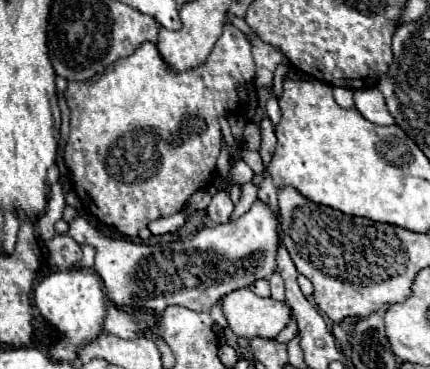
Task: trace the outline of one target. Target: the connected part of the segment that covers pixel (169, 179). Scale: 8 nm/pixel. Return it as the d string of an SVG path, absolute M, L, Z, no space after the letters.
M226 24L210 56L198 68L174 72L160 56L154 42L144 42L134 54L116 60L100 76L88 82L70 82L66 102L70 108L70 138L64 152L72 186L86 212L114 226L118 232L136 238L140 228L162 216L180 212L188 198L208 186L222 150L218 116L230 116L234 102L240 102L238 88L250 84L256 66L246 36Z

